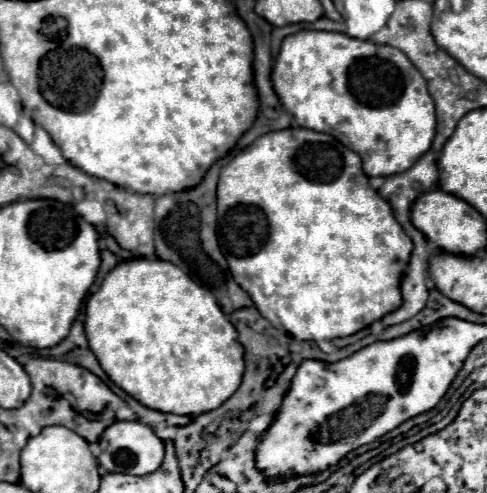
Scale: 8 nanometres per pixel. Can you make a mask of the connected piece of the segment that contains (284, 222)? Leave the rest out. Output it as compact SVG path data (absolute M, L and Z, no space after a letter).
M286 128L286 130L276 130L268 132L260 138L254 140L254 144L246 150L242 150L230 164L226 164L220 172L217 192L217 216L218 216L218 236L220 236L220 248L222 254L228 260L228 268L238 282L238 286L252 298L254 306L264 314L268 310L276 312L280 318L282 326L294 340L334 340L340 336L350 336L372 322L380 320L382 316L398 310L402 306L402 296L400 296L400 278L408 266L408 258L412 252L412 240L406 236L402 226L396 222L394 212L390 204L368 184L368 176L362 172L362 160L356 152L340 144L334 136L314 132L308 128Z

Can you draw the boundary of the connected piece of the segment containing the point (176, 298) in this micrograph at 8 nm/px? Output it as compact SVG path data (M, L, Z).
M132 258L132 260L120 262L114 270L108 272L108 276L104 278L98 292L88 298L88 302L86 302L86 322L84 324L86 324L86 336L88 336L88 342L90 342L90 350L96 354L102 370L110 376L110 380L116 386L120 386L124 392L128 392L132 398L136 398L140 404L144 404L152 410L198 416L198 414L204 414L204 412L210 412L210 410L222 406L240 386L240 380L242 380L242 374L244 374L244 348L238 342L236 328L232 326L228 316L220 310L212 292L208 292L206 288L200 288L188 274L184 274L172 262L146 260L146 258Z

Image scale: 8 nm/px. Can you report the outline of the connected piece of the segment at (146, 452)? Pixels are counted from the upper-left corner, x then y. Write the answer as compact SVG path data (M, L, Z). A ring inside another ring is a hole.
M116 420L112 426L104 430L100 436L100 448L102 454L98 456L98 462L108 470L108 472L122 472L122 474L134 474L134 476L144 476L160 468L164 460L164 442L152 432L150 426L140 424L140 422L122 422Z

